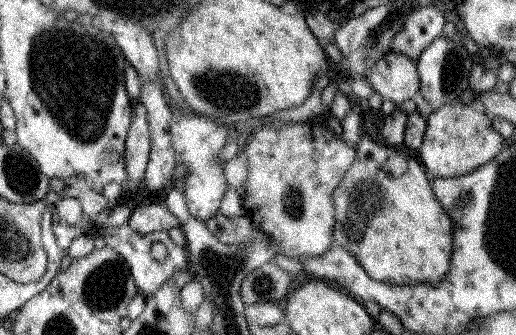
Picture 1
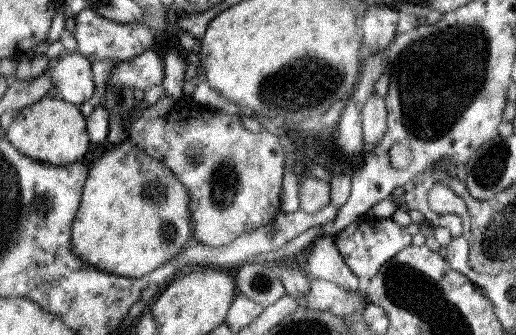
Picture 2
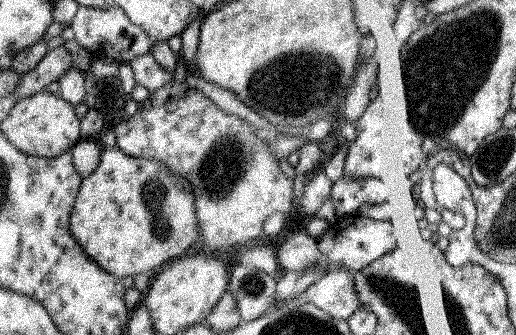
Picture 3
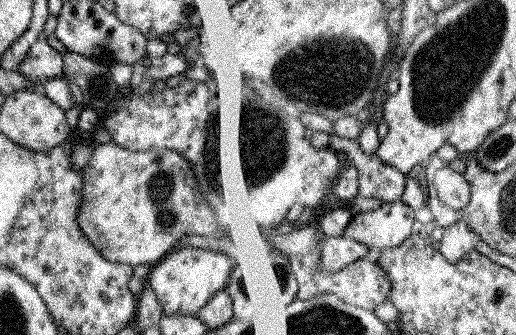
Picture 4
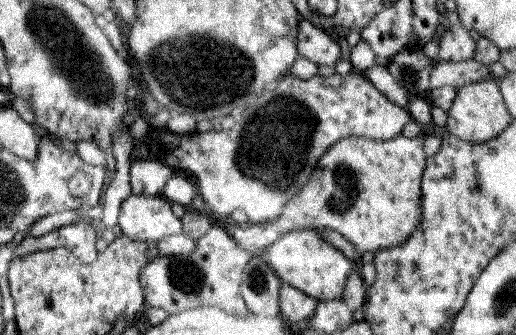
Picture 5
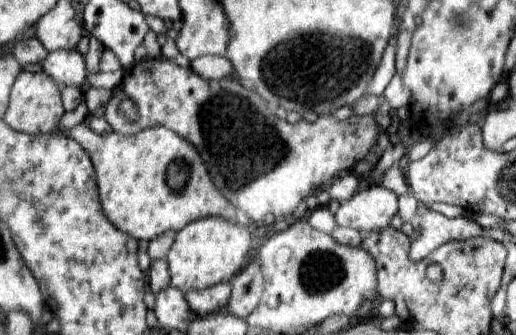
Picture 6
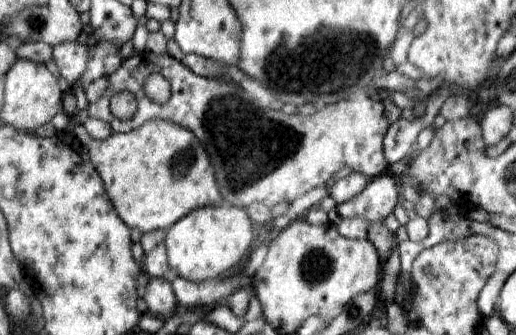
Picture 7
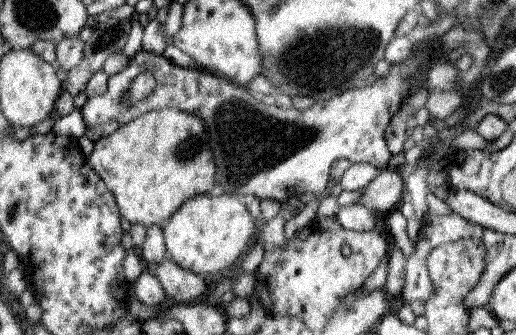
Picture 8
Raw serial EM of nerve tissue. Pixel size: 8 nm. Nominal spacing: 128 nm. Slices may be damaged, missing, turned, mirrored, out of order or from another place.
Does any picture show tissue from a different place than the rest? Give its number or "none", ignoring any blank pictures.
none

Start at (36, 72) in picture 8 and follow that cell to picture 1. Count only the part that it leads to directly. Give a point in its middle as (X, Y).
(458, 137)

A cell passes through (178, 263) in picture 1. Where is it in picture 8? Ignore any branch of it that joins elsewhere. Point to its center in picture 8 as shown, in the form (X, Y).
(382, 195)

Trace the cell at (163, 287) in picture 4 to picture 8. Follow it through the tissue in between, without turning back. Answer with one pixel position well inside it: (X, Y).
(207, 235)

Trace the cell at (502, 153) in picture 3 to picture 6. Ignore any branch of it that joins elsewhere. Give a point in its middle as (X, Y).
(500, 125)

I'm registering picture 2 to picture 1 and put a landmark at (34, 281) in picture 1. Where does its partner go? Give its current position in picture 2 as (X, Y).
(481, 281)

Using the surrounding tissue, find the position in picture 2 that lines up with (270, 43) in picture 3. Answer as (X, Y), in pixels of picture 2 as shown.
(281, 40)

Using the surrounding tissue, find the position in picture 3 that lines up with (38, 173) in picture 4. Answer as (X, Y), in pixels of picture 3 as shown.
(40, 173)

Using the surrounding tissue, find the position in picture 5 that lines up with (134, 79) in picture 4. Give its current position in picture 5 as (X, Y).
(372, 77)

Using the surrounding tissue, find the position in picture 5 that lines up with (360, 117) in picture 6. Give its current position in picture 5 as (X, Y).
(155, 117)

